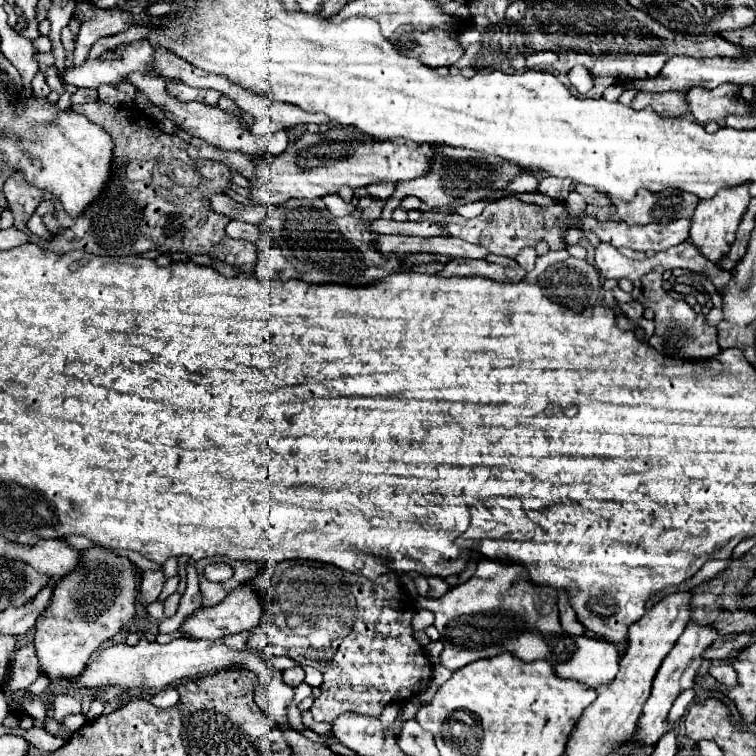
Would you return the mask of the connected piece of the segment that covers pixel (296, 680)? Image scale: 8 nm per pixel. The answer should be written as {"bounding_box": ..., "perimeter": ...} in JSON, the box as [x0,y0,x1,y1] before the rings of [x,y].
{"bounding_box":[282,666,304,688],"perimeter":[[[298,666],[288,668],[288,670],[284,670],[284,672],[282,672],[282,680],[284,680],[288,686],[296,688],[300,682],[304,682],[304,670],[302,670],[302,668],[298,668]]]}

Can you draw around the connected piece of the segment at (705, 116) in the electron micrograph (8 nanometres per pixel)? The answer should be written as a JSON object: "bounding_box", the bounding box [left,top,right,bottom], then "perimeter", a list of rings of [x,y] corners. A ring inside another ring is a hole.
{"bounding_box":[686,84,752,124],"perimeter":[[[722,84],[714,90],[690,88],[686,92],[690,114],[698,124],[724,122],[726,116],[752,116],[748,114],[748,102],[740,96],[740,88],[734,84]]]}

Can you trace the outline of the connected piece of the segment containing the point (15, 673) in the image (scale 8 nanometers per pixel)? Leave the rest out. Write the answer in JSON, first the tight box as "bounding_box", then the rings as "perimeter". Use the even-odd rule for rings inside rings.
{"bounding_box":[2,642,40,694],"perimeter":[[[32,642],[20,646],[14,656],[14,670],[12,670],[12,680],[2,688],[6,694],[14,694],[20,690],[26,690],[40,672],[40,662],[36,658],[36,648]]]}

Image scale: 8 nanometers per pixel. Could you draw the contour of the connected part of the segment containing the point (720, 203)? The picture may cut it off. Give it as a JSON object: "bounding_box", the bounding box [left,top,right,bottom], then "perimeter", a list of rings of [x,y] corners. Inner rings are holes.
{"bounding_box":[690,184,750,262],"perimeter":[[[742,184],[738,188],[722,188],[720,192],[716,192],[714,198],[700,200],[700,204],[696,206],[696,212],[692,216],[690,240],[706,260],[720,262],[730,252],[730,246],[734,244],[736,228],[738,228],[740,218],[750,202],[750,194],[748,194],[746,186],[748,184]]]}

